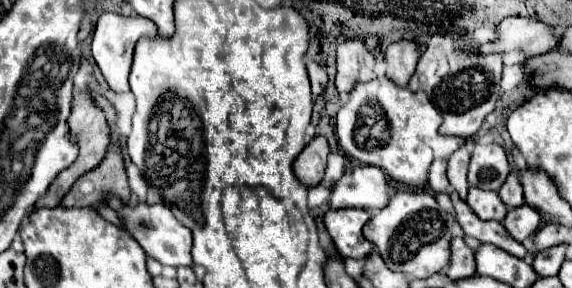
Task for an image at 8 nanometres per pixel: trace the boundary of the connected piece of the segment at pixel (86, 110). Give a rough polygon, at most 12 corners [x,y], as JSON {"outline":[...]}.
{"outline":[[89,93],[73,101],[69,139],[79,157],[33,205],[59,207],[71,185],[99,165],[109,145],[105,113]]}

